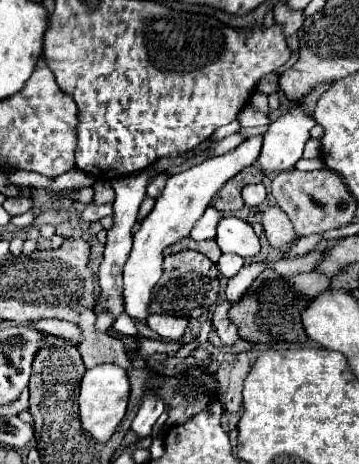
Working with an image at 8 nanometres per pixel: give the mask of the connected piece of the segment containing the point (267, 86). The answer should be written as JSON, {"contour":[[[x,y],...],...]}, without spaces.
{"contour":[[[268,74],[268,76],[264,76],[264,78],[258,82],[256,92],[260,92],[260,94],[278,92],[278,74]]]}

